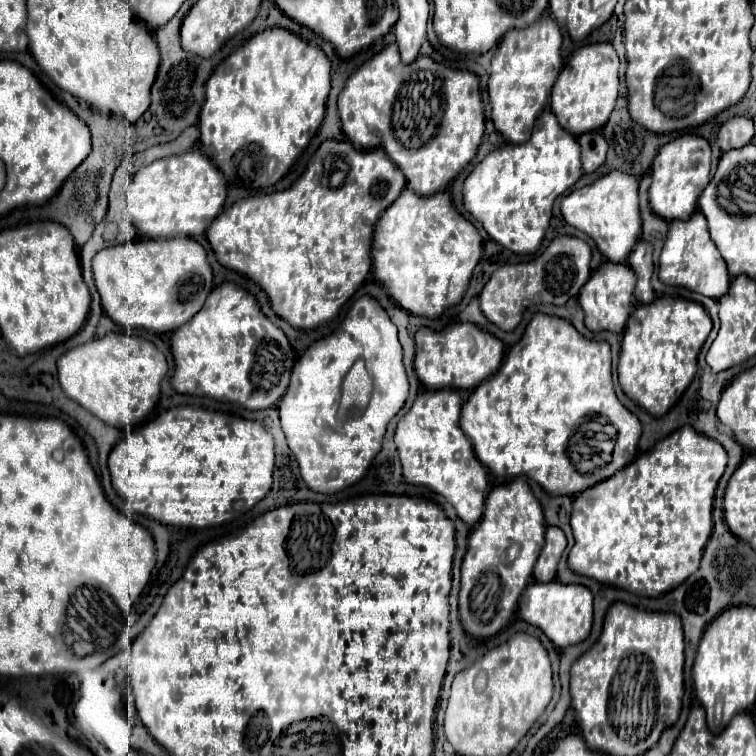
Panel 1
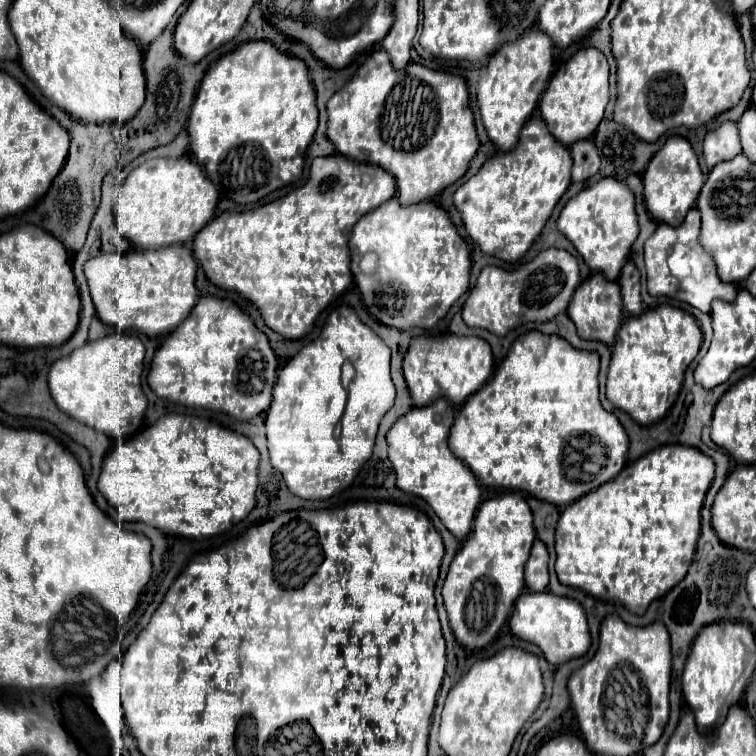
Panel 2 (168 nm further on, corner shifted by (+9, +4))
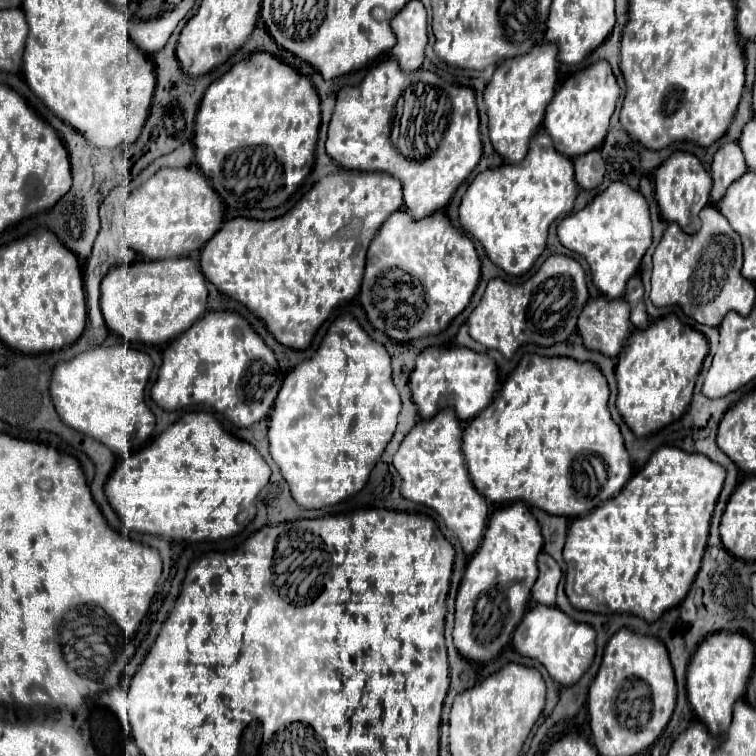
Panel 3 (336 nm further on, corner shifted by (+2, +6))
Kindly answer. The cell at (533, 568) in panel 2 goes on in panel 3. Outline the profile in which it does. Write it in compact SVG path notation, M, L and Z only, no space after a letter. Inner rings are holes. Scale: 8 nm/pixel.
M540 552L540 556L538 556L538 578L532 586L532 598L538 604L554 606L556 604L556 588L558 588L560 578L562 578L562 570L560 570L558 562L550 554Z

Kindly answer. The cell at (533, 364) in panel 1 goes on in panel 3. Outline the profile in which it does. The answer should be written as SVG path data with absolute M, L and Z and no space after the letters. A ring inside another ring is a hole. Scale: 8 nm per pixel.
M524 354L520 364L512 370L512 374L508 376L508 380L504 382L502 390L498 392L498 396L494 398L494 402L490 402L490 406L486 406L486 410L482 410L482 414L474 416L466 430L464 430L464 438L462 438L462 452L464 452L464 460L466 460L466 468L468 474L476 486L476 490L492 500L492 502L508 502L508 500L522 500L530 506L536 506L548 514L558 514L558 516L584 516L588 514L592 508L596 508L600 502L616 496L622 486L626 484L626 480L632 474L630 468L630 458L624 446L624 438L620 432L620 426L612 420L610 410L608 410L608 382L604 378L604 374L600 372L600 368L592 362L578 362L574 358L568 356L540 356L540 354Z

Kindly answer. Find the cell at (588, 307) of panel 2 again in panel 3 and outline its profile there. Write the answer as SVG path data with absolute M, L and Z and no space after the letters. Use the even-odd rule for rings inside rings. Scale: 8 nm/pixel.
M600 294L598 298L586 302L578 318L578 332L584 346L600 350L610 358L618 356L630 330L630 308L626 306L624 298L610 300Z

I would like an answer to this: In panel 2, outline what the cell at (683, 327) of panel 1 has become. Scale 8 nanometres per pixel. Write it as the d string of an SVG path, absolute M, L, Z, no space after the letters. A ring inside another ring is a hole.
M657 306L643 316L631 316L619 328L617 344L611 346L607 374L607 398L627 412L637 424L649 426L661 420L675 404L683 386L683 374L697 356L703 334L695 318L673 306Z

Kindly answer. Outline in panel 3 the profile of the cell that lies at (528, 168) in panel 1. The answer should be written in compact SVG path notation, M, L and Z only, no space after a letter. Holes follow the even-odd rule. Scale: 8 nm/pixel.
M540 128L540 132L530 140L530 150L520 164L502 164L498 168L488 168L486 172L474 178L460 204L460 226L484 246L488 258L496 266L500 266L506 274L522 276L544 252L550 224L572 210L576 194L578 194L578 184L574 182L572 160L562 158L562 154L554 150L550 136L544 132L544 128Z

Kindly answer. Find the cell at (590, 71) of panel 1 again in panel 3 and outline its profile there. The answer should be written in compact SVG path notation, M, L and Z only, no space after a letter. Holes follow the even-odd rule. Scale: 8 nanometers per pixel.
M594 62L588 68L567 77L546 108L546 118L543 121L543 127L550 134L554 148L568 158L576 158L588 150L598 148L604 142L608 122L618 98L620 86L616 84L608 62Z

